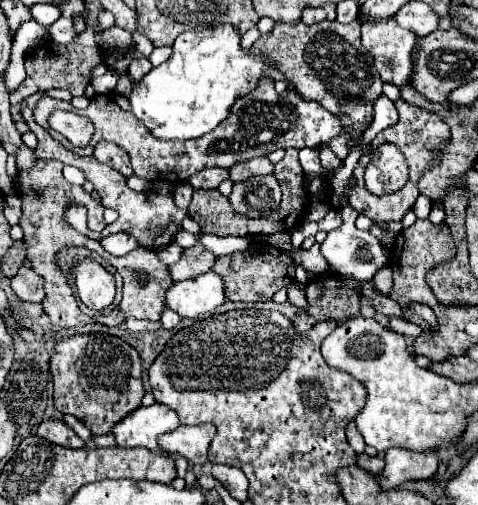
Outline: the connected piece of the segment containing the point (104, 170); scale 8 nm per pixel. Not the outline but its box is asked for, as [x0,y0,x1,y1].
[22,97,186,249]

